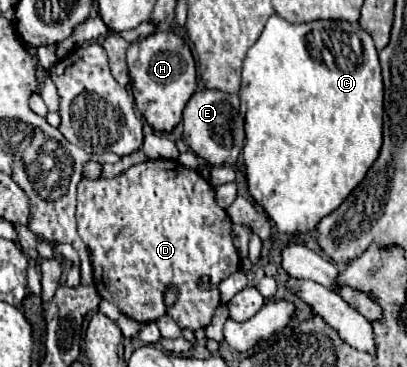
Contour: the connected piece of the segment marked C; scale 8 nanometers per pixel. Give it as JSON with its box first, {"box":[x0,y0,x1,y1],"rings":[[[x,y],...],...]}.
{"box":[239,16,384,234],"rings":[[[271,16],[259,40],[249,48],[247,58],[243,62],[243,82],[239,92],[240,108],[245,121],[245,146],[243,146],[243,162],[247,166],[247,188],[257,204],[265,208],[269,218],[275,222],[275,228],[285,234],[307,234],[313,232],[317,222],[337,210],[341,202],[351,194],[351,190],[365,178],[367,170],[379,156],[379,148],[383,142],[384,85],[381,80],[381,66],[377,58],[377,50],[373,38],[359,26],[343,20],[315,20],[305,24],[291,24],[281,16]]]}

